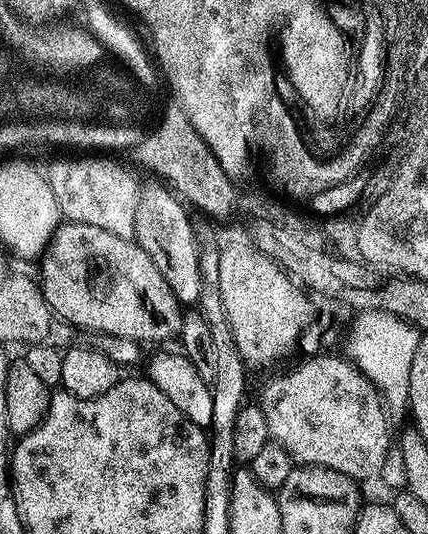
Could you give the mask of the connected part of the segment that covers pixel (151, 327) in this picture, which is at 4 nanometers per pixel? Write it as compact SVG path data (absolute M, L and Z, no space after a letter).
M63 221L52 233L37 265L39 288L43 291L45 301L51 306L51 311L62 322L64 319L83 331L95 331L96 336L116 335L137 341L140 345L159 343L162 339L174 340L179 334L179 326L183 324L185 314L179 298L175 296L173 289L169 289L169 281L161 277L157 265L153 265L153 257L149 257L145 249L141 249L138 243L130 239L113 237L113 233L97 229L97 225Z

